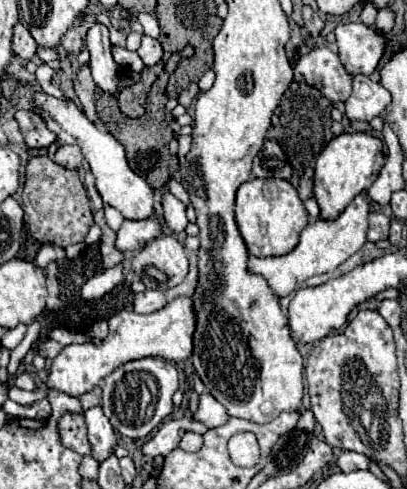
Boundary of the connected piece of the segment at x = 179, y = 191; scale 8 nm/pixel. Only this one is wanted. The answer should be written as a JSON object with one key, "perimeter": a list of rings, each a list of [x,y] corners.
{"perimeter":[[[171,177],[169,181],[167,181],[167,185],[169,185],[169,191],[175,195],[175,197],[179,197],[183,203],[187,203],[187,205],[191,205],[189,203],[189,197],[187,197],[187,191],[183,189],[183,185],[175,179],[175,177]]]}

